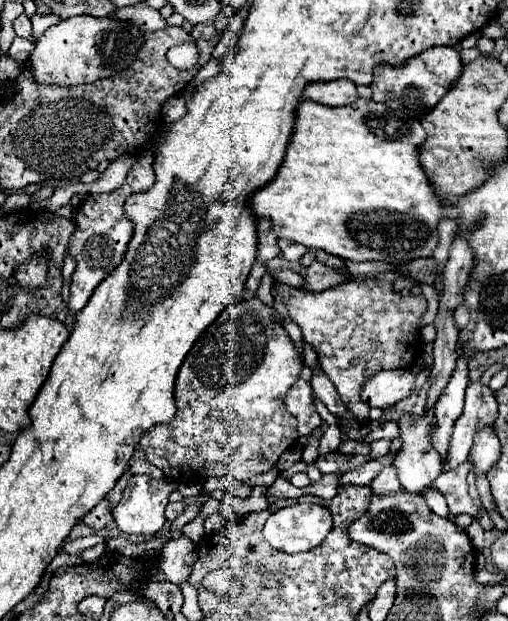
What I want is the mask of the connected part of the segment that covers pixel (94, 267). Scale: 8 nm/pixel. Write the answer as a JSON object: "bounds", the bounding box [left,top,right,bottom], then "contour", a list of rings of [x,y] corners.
{"bounds":[68,152,154,312],"contour":[[[138,152],[134,156],[134,164],[126,176],[126,182],[108,194],[88,194],[84,198],[84,202],[78,206],[74,222],[76,222],[76,232],[70,238],[70,254],[76,258],[76,270],[72,274],[72,284],[70,284],[70,298],[68,298],[68,310],[72,312],[80,312],[88,298],[92,296],[94,288],[122,262],[126,246],[132,238],[132,222],[128,218],[124,218],[124,202],[128,196],[132,196],[134,192],[142,192],[148,190],[154,182],[154,170],[152,170],[154,158],[152,154]]]}

